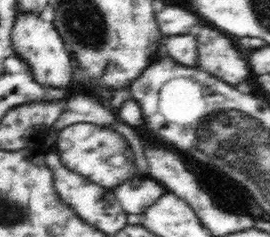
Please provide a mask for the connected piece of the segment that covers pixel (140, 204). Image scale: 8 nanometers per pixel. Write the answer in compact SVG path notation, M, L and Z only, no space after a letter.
M129 178L114 187L117 200L128 214L141 214L167 190L153 178Z

